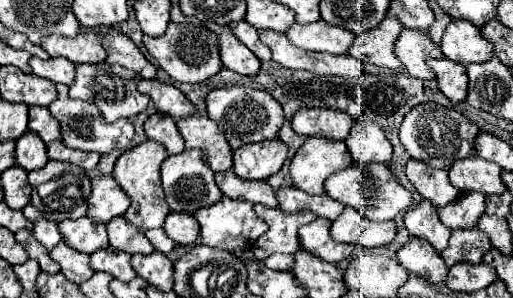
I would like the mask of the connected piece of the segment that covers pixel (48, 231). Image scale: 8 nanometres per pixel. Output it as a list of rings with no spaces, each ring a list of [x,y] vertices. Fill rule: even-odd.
[[[27,205],[23,209],[23,213],[25,213],[27,219],[33,221],[33,233],[47,249],[53,249],[61,241],[61,233],[59,233],[59,227],[57,227],[55,221],[45,219],[43,213],[39,213],[33,205]]]

